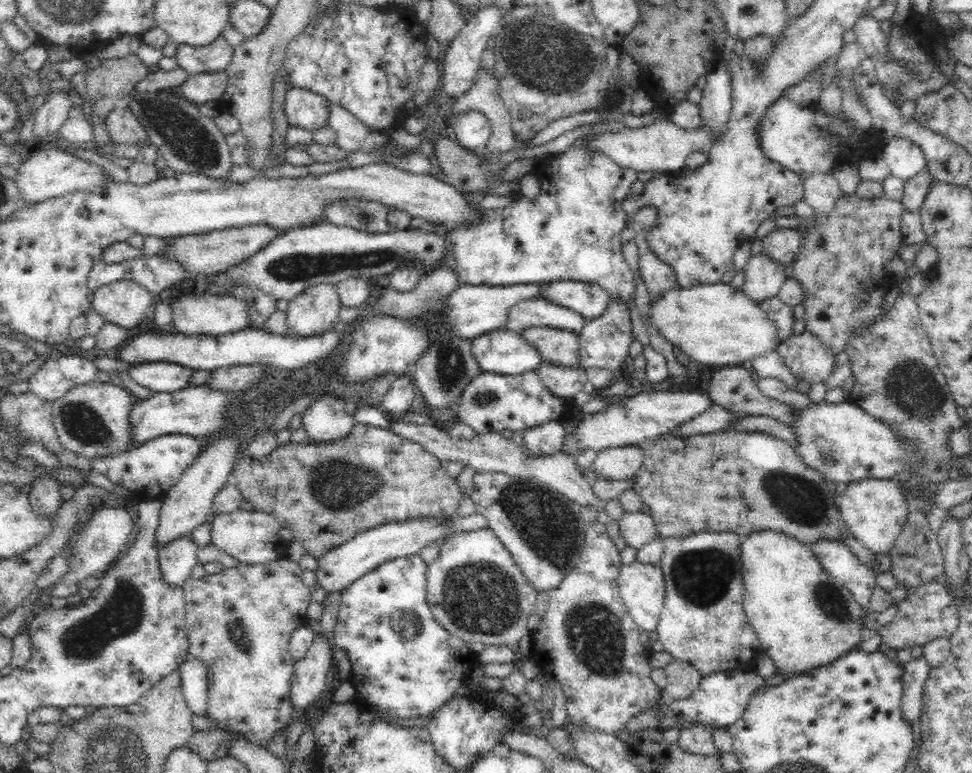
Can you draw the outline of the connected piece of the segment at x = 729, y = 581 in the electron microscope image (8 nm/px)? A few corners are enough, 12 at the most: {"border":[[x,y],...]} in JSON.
{"border":[[734,532],[662,538],[656,631],[702,677],[765,655]]}

